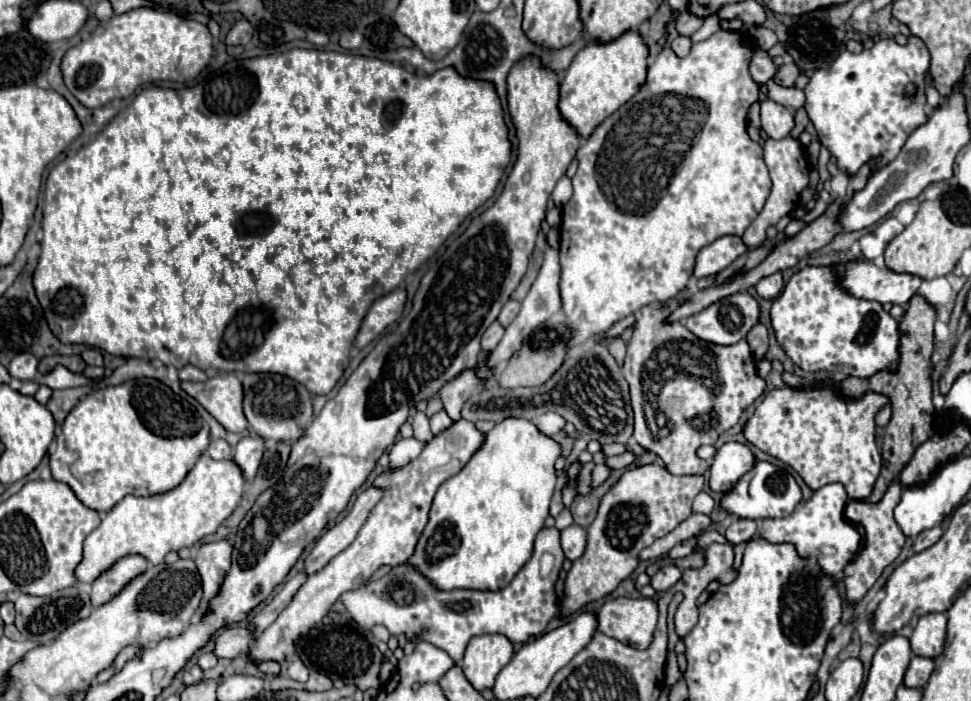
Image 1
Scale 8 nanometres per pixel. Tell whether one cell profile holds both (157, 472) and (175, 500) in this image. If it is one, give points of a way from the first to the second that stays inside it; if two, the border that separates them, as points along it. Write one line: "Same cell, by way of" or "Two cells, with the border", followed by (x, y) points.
Two cells, with the border (114, 506), (124, 499), (126, 495), (141, 496), (169, 493), (172, 489), (182, 484), (182, 481), (194, 468), (196, 461), (207, 452)

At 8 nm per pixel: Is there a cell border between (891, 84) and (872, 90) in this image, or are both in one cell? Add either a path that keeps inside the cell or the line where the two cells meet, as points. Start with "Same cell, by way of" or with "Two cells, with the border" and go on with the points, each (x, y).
Same cell, by way of (879, 86)

